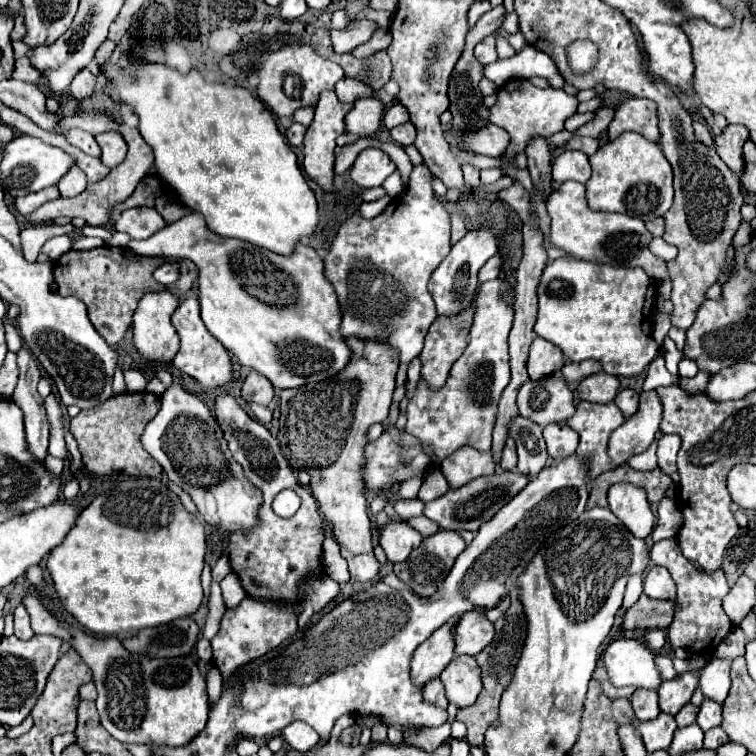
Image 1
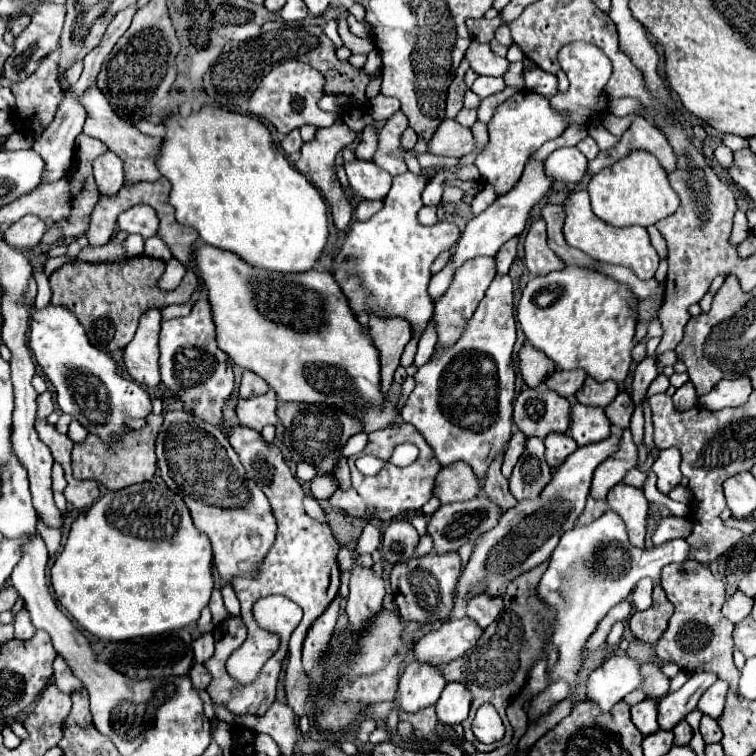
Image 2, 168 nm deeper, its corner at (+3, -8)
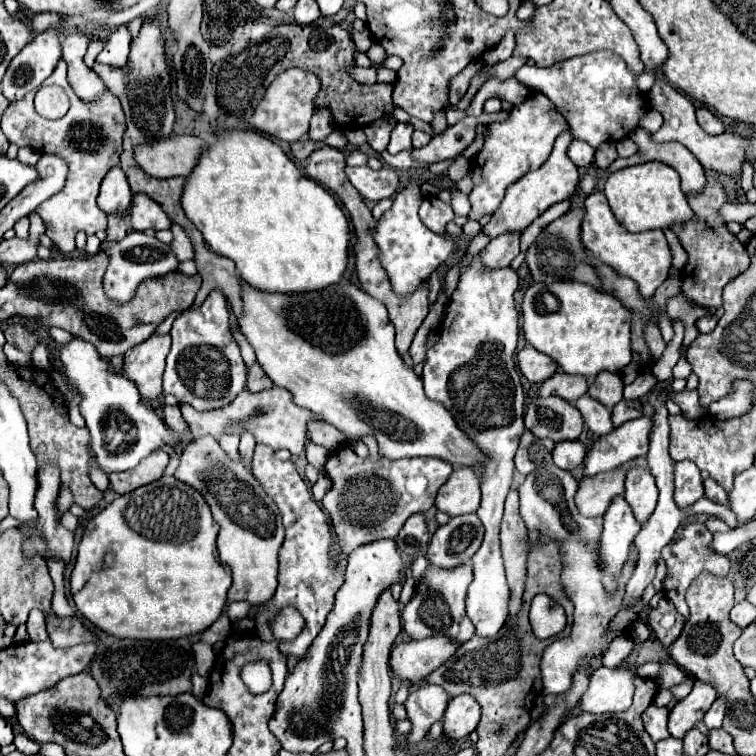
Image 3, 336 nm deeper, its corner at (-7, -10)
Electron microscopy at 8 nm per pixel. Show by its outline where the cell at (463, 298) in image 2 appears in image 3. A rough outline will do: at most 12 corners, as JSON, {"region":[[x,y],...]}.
{"region":[[502,234],[480,252],[486,270],[508,268],[520,234]]}

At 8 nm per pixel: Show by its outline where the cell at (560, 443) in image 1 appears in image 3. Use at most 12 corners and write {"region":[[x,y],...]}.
{"region":[[562,440],[552,452],[556,466],[574,470],[586,448],[580,440]]}

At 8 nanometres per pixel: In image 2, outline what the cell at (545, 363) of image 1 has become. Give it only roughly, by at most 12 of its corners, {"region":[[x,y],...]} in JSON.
{"region":[[528,342],[518,352],[522,380],[536,388],[554,362]]}

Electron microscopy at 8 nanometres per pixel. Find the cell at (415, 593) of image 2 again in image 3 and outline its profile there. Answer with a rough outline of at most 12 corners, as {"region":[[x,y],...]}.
{"region":[[428,566],[404,606],[414,640],[474,636],[466,614],[472,566]]}

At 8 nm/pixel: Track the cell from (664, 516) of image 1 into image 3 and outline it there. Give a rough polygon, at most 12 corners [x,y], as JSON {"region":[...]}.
{"region":[[702,522],[682,526],[662,552],[664,596],[688,618],[684,596],[704,568],[726,576],[726,562],[704,552],[712,532]]}

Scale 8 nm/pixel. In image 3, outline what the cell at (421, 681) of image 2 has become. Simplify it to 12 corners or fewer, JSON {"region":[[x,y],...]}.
{"region":[[418,680],[406,700],[412,732],[420,742],[430,726],[442,720],[448,694]]}

